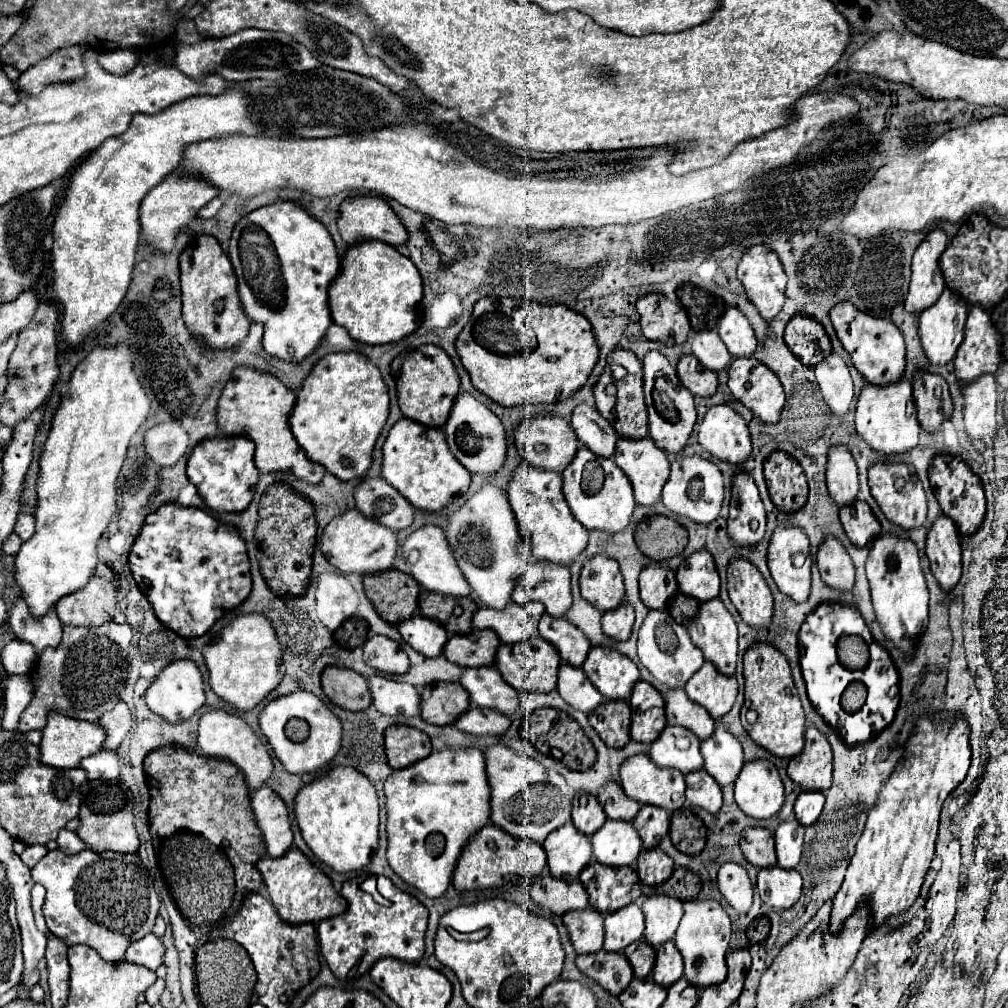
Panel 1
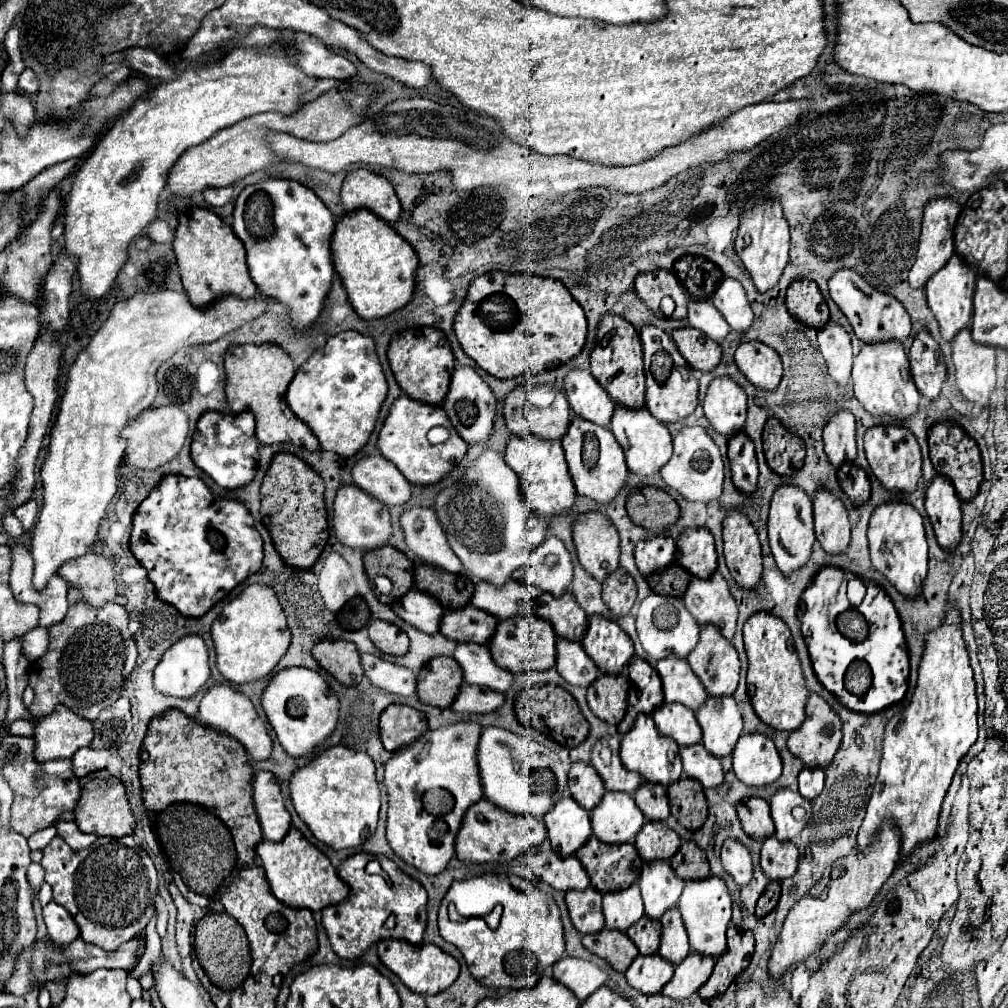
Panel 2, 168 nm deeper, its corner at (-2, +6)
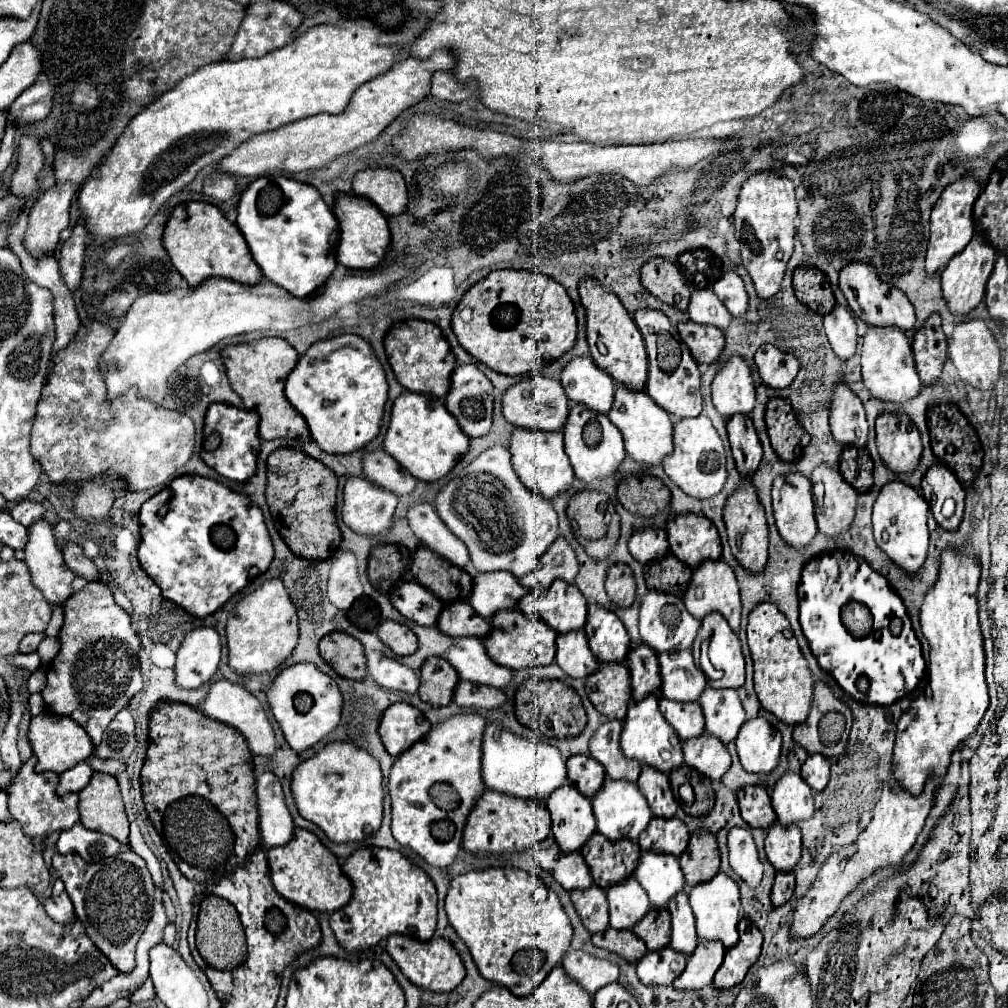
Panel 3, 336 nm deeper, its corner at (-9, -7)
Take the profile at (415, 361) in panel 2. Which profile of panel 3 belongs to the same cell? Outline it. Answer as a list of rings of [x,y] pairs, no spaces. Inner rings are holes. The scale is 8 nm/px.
[[[404,320],[396,322],[384,338],[386,354],[390,356],[390,366],[396,380],[410,392],[422,392],[432,396],[446,396],[450,390],[450,374],[456,366],[456,358],[450,344],[442,338],[440,328],[426,320]]]

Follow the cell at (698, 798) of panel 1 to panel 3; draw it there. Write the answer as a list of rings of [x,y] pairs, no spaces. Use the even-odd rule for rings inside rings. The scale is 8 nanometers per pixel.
[[[702,732],[696,738],[682,742],[684,764],[694,766],[700,774],[706,774],[710,780],[720,780],[730,768],[730,752],[722,740],[714,738],[710,732]]]

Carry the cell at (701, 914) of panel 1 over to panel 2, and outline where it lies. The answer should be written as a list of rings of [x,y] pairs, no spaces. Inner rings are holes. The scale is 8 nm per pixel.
[[[707,877],[701,881],[685,881],[685,889],[679,897],[679,913],[689,935],[691,951],[711,959],[719,959],[721,955],[725,955],[727,951],[725,931],[729,929],[731,923],[731,895],[723,879]]]

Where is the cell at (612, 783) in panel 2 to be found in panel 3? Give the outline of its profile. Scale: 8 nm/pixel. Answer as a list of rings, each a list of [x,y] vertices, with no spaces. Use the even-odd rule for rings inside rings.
[[[606,718],[590,738],[590,756],[606,768],[606,774],[610,778],[636,782],[640,774],[640,764],[634,762],[634,758],[626,758],[622,754],[620,730],[620,720]]]

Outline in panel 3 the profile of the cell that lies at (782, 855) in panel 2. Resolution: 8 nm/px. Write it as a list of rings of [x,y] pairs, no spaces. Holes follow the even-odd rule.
[[[774,822],[766,832],[766,854],[776,870],[792,870],[802,852],[800,828]]]

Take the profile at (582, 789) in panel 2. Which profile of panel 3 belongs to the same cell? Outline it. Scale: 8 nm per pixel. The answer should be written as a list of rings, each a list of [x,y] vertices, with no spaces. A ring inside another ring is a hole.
[[[574,754],[566,760],[566,768],[568,768],[568,780],[578,786],[578,790],[582,790],[582,794],[586,794],[588,798],[592,798],[598,788],[602,786],[606,772],[604,768],[590,756],[584,754]]]

